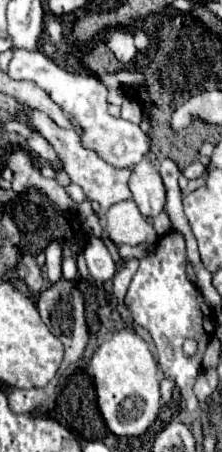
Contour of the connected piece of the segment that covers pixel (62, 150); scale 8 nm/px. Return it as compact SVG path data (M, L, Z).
M31 109L31 125L35 125L35 129L39 129L39 133L43 133L43 137L53 145L53 149L57 151L59 159L63 161L63 169L69 173L71 181L77 183L91 201L101 203L101 211L109 209L113 203L119 203L119 201L125 201L131 197L131 191L127 187L131 169L115 169L113 165L107 165L97 153L87 153L87 149L83 149L79 145L77 133L69 133L69 131L61 129L59 125L55 125L55 121L51 121L45 113L39 113L37 109Z

